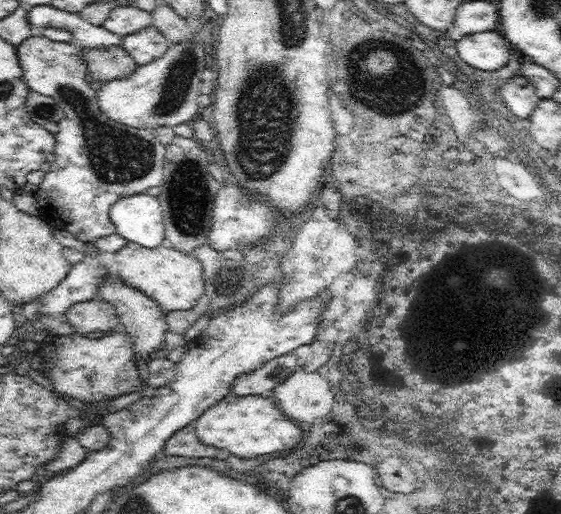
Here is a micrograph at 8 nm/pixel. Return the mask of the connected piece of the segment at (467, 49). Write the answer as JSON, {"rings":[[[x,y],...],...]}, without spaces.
{"rings":[[[482,32],[463,36],[459,42],[461,55],[475,64],[475,68],[487,68],[493,72],[495,68],[503,68],[507,64],[510,43],[503,34],[497,32]]]}

